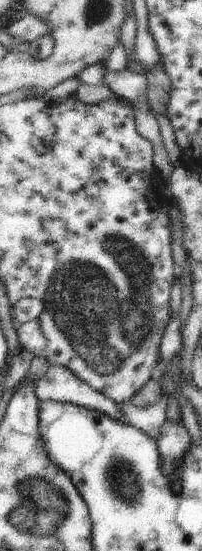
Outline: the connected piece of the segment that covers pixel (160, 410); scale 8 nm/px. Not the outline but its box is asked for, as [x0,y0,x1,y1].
[120,396,167,441]

